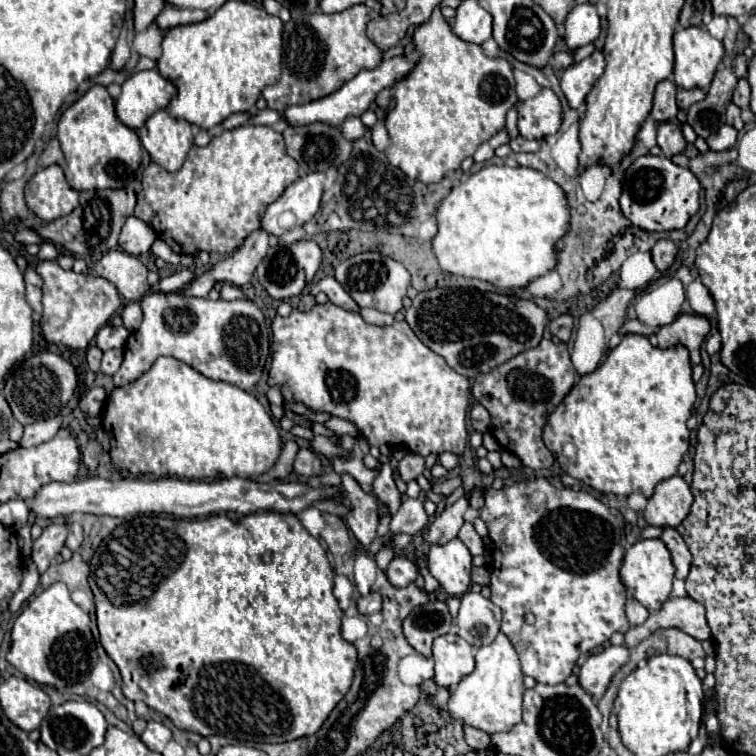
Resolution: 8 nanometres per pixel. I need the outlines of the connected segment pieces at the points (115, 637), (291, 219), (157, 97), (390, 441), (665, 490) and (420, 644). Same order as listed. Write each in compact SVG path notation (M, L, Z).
M256 512L240 520L230 520L224 514L214 514L208 518L174 518L174 516L136 516L110 532L90 562L90 588L96 598L96 616L100 642L106 654L116 662L124 682L124 696L132 702L142 700L148 708L168 716L176 728L198 732L202 736L220 734L226 738L236 738L240 742L290 742L302 736L312 736L320 730L334 706L346 696L352 680L354 668L358 664L354 644L346 642L340 634L340 624L344 612L340 612L338 600L332 594L334 588L334 570L328 562L326 550L322 544L308 534L300 524L296 514L282 512Z
M314 172L298 178L284 194L268 206L260 228L274 238L280 238L294 226L304 226L320 208L324 174Z
M158 70L138 72L122 84L122 94L116 100L116 116L124 126L138 130L148 116L166 108L174 94L174 84L162 78Z
M326 302L326 304L316 304L310 312L298 312L298 310L292 310L290 316L282 318L282 316L276 316L274 322L272 322L272 368L270 368L270 380L268 380L270 386L280 386L282 390L282 396L286 400L292 400L292 402L302 402L306 404L308 408L316 410L316 412L326 412L326 414L332 414L332 416L338 416L338 418L344 418L348 422L354 424L354 428L358 430L358 436L362 436L370 446L382 446L382 444L388 444L388 446L400 446L400 448L408 448L410 452L414 454L420 454L420 456L428 456L428 454L442 454L442 452L452 452L456 456L460 456L466 448L466 442L468 442L468 430L466 430L466 410L468 410L468 402L470 402L470 382L466 376L460 376L456 370L452 370L442 356L438 356L436 352L432 352L428 346L424 346L420 342L420 338L412 332L412 328L408 326L408 322L394 322L390 326L372 326L372 324L366 324L360 314L356 312L348 312L332 302Z
M672 476L656 484L652 498L648 498L648 506L644 510L644 520L650 526L680 526L680 522L688 516L692 506L692 490L682 476Z
M432 600L420 608L414 608L404 620L402 628L408 644L426 658L432 658L434 638L446 634L450 630L450 624L452 624L452 616L448 612L446 602Z

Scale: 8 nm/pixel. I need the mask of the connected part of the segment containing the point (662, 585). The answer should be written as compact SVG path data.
M654 538L654 540L638 540L634 546L630 546L626 550L624 564L620 568L620 578L632 598L636 598L648 610L658 610L668 600L674 578L674 564L664 542Z

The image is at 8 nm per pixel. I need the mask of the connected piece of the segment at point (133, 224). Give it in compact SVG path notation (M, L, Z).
M130 216L126 220L126 224L122 226L118 246L132 256L144 256L150 252L154 240L156 240L154 230L146 222L142 222L140 218Z

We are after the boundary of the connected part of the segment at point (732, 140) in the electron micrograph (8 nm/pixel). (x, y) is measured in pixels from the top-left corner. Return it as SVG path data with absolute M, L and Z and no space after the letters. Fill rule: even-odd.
M726 124L726 126L722 126L716 134L708 136L708 138L706 138L706 144L708 144L708 148L714 150L714 152L730 150L730 148L736 144L736 136L738 136L738 132L736 132L732 126Z

